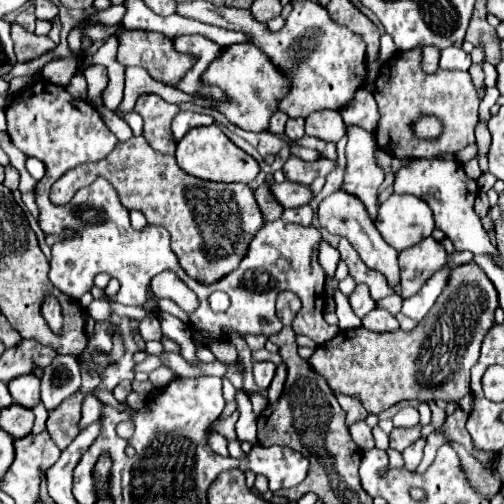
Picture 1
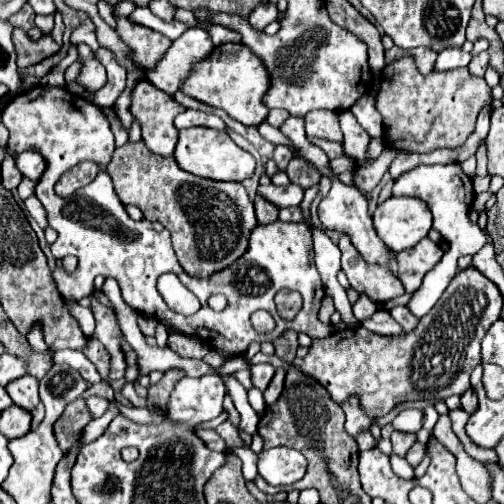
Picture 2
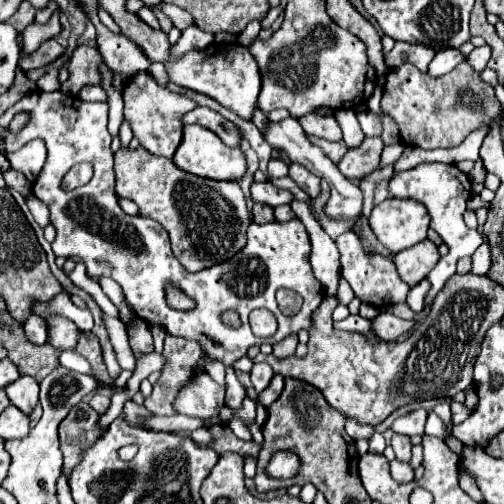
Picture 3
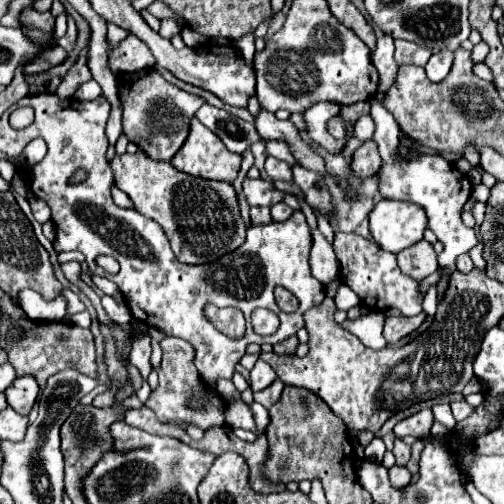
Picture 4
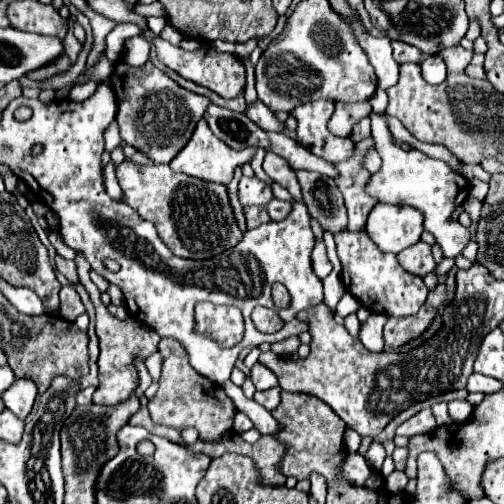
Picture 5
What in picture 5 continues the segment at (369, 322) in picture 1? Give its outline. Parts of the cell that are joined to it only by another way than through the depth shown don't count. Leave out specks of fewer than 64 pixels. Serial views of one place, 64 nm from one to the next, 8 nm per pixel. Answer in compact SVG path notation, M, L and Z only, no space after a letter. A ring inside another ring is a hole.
M436 284L436 288L432 288L428 292L426 302L422 304L420 312L414 316L404 316L404 318L392 318L386 322L384 326L384 342L388 348L398 350L404 344L408 344L410 340L422 336L432 320L436 318L438 310L446 304L446 286L444 284Z

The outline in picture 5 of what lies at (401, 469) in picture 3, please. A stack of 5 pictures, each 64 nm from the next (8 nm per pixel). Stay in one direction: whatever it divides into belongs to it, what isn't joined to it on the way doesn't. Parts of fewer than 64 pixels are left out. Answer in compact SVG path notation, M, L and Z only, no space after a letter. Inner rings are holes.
M394 470L394 472L386 478L386 490L388 490L390 494L402 492L402 490L406 488L406 484L408 484L406 474L404 474L404 472L398 472L398 470Z

